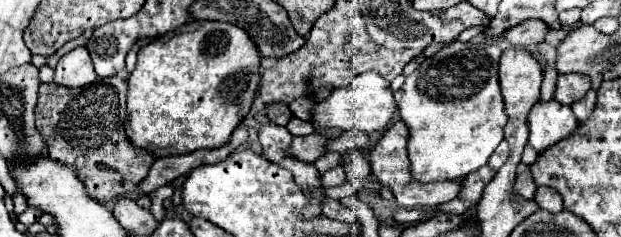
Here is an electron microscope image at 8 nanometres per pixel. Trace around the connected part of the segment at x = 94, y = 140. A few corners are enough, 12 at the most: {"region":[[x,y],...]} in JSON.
{"region":[[128,82],[38,92],[36,128],[100,202],[156,160],[124,132]]}

